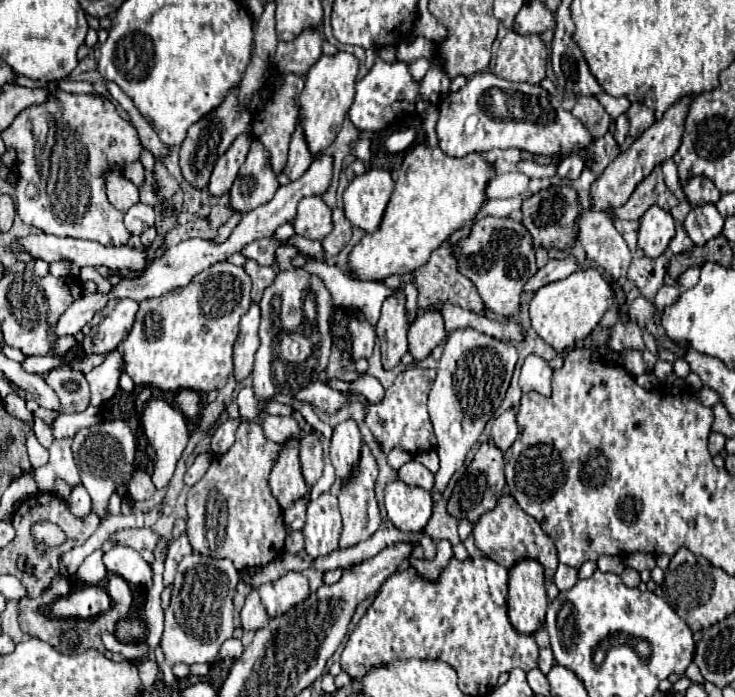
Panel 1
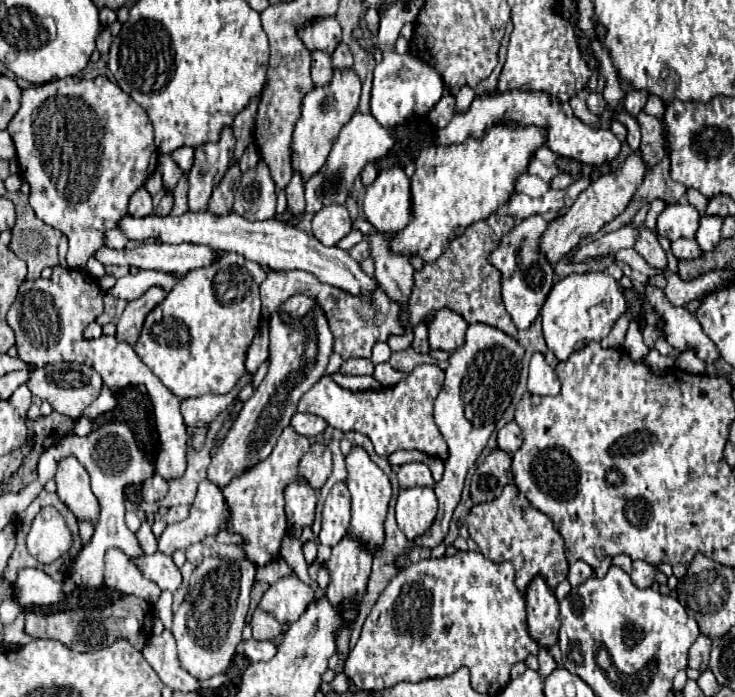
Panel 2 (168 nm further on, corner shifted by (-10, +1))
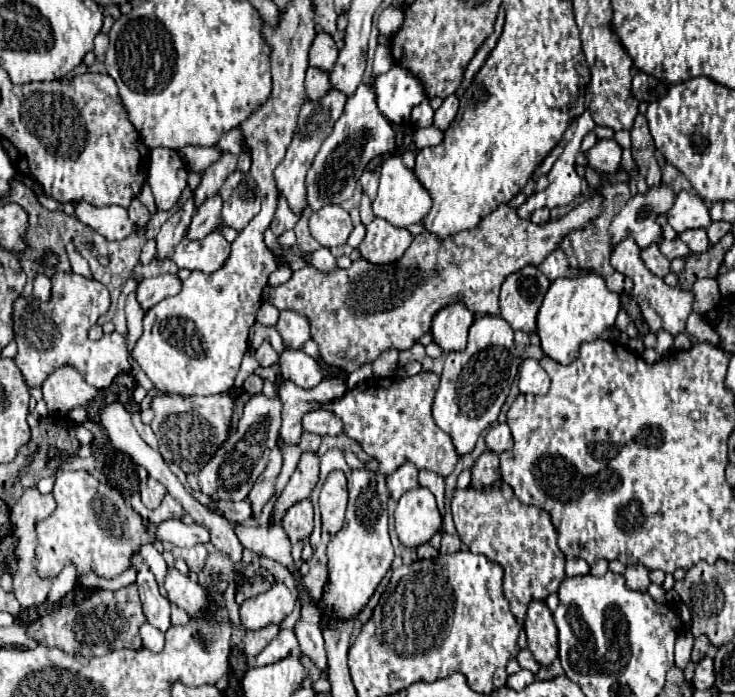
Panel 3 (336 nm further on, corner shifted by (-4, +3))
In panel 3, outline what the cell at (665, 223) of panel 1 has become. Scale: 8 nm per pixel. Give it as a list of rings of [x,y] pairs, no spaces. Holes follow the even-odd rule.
[[[682,191],[676,197],[676,203],[668,211],[668,223],[676,233],[686,229],[698,229],[710,225],[710,213],[704,199],[692,191]]]

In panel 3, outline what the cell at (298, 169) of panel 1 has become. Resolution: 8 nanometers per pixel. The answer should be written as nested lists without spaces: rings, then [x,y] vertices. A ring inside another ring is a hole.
[[[280,197],[280,199],[278,199],[278,209],[276,209],[276,215],[274,215],[274,221],[272,221],[270,229],[272,229],[272,233],[274,233],[276,237],[280,237],[284,231],[292,229],[298,219],[300,219],[300,215],[294,215],[294,211],[290,211],[286,199]]]

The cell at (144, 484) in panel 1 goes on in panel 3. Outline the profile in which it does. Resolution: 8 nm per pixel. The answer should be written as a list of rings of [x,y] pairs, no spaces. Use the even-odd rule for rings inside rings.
[[[148,477],[148,479],[140,485],[140,495],[142,495],[142,503],[144,503],[148,509],[156,509],[156,507],[162,503],[162,499],[164,499],[166,489],[164,489],[158,481],[154,481],[154,479]]]

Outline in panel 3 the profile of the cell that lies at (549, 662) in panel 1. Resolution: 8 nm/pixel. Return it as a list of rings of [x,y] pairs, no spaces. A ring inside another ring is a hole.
[[[520,649],[520,653],[516,655],[516,661],[518,661],[518,665],[520,665],[522,669],[528,669],[528,671],[532,671],[532,673],[536,673],[536,671],[540,669],[540,665],[534,661],[530,649]]]

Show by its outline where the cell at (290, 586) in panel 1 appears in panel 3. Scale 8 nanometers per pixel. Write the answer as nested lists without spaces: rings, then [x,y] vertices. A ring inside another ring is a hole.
[[[284,583],[272,585],[270,591],[250,597],[240,605],[240,621],[244,631],[256,631],[272,623],[282,623],[294,609],[296,595]]]

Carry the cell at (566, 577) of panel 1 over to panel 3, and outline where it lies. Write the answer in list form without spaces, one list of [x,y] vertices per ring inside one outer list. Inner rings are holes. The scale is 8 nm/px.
[[[570,559],[566,561],[566,577],[576,577],[576,575],[586,575],[590,571],[588,563],[584,559]]]

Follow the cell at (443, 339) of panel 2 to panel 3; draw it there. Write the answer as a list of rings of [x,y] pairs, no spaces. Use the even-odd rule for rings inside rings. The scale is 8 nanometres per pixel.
[[[452,303],[434,315],[432,337],[444,353],[462,351],[466,347],[468,329],[474,323],[474,313],[464,303]]]

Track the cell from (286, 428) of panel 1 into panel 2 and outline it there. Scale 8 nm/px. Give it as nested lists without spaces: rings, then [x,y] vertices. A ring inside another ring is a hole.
[[[294,413],[292,421],[290,421],[290,427],[298,433],[298,435],[304,435],[304,437],[316,437],[318,433],[322,433],[328,423],[316,415],[310,415],[310,413]]]

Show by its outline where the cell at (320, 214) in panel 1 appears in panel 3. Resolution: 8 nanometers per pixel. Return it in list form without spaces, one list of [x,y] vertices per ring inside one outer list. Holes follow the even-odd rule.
[[[326,205],[310,217],[310,231],[322,247],[332,249],[346,245],[348,235],[352,233],[352,221],[348,211],[340,205]]]

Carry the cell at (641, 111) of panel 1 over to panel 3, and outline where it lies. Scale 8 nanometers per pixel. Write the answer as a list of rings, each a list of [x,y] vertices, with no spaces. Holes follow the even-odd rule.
[[[638,115],[630,135],[632,135],[632,157],[640,169],[640,175],[644,175],[648,187],[654,187],[654,183],[660,183],[660,167],[654,157],[656,147],[644,115]]]

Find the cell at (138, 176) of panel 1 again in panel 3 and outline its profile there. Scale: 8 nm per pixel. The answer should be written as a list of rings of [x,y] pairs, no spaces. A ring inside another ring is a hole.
[[[148,183],[142,185],[142,193],[138,195],[138,199],[148,207],[150,213],[156,213],[156,203],[154,203],[154,197],[152,197],[152,191],[150,191],[150,185]]]

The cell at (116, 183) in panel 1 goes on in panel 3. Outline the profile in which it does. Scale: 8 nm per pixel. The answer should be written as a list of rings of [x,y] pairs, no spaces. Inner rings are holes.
[[[134,199],[134,203],[130,205],[128,213],[130,213],[130,221],[136,225],[136,229],[144,229],[148,225],[148,221],[150,221],[148,209],[138,199]]]

